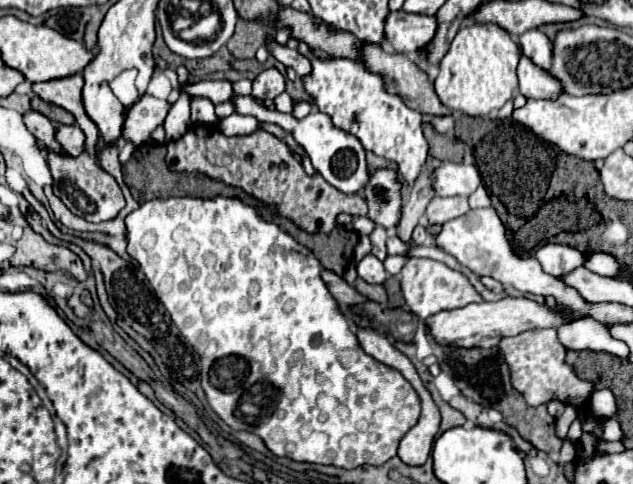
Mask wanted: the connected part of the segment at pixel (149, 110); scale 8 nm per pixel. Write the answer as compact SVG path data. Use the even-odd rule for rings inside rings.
M145 93L137 103L133 103L127 109L121 137L133 143L135 147L143 145L149 139L149 135L165 121L169 107L171 105L165 99L157 99Z

